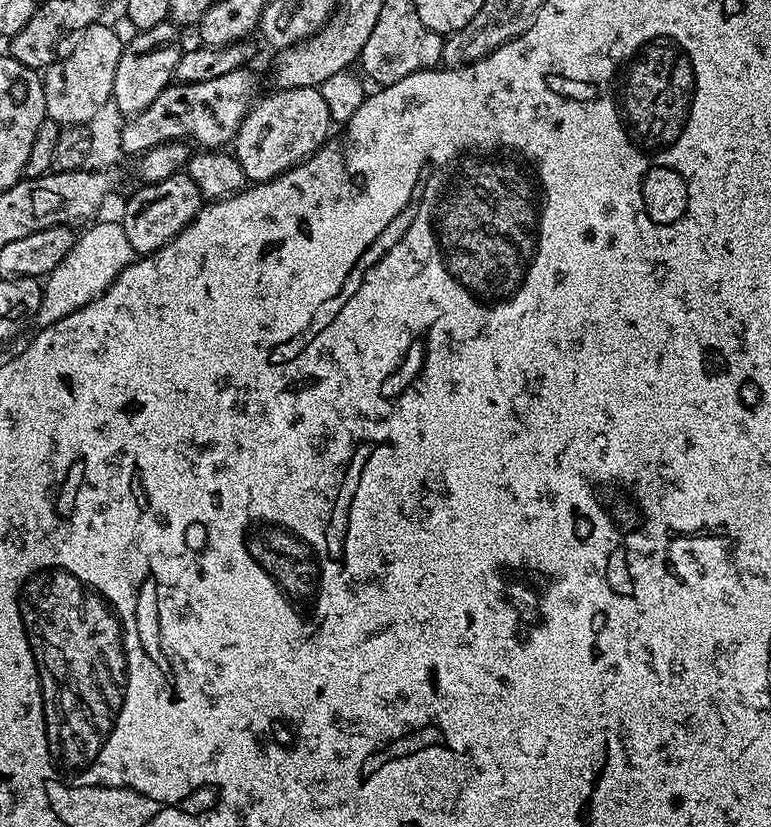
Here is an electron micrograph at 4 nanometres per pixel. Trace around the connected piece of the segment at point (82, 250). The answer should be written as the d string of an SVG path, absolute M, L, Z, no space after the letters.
M119 219L100 220L89 223L83 233L77 235L74 246L66 258L43 281L42 306L38 306L34 324L37 329L50 326L66 314L74 314L82 306L94 302L118 278L121 270L131 264L134 253L130 242L126 242L126 230L122 230Z

